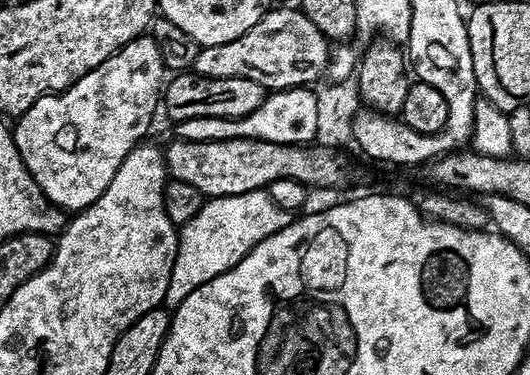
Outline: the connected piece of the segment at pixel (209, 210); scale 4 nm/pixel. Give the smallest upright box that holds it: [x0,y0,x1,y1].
[165,190,291,308]

